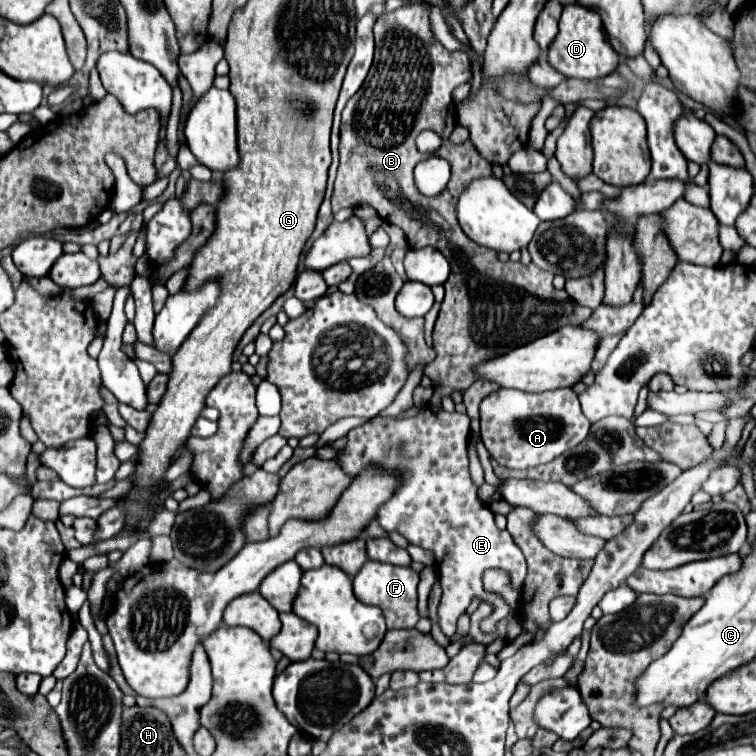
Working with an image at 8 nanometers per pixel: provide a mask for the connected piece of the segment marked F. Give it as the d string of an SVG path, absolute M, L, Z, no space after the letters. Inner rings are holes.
M371 562L363 564L363 568L355 574L353 578L353 592L363 604L371 604L383 610L387 628L413 628L419 620L417 614L417 584L419 584L419 574L413 568L399 568L393 564L383 564L383 562Z

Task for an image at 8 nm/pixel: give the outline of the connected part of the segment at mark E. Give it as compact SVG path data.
M427 406L421 408L417 416L401 420L395 416L375 416L367 424L349 430L347 446L333 460L341 464L343 472L351 478L357 478L371 464L393 468L397 472L401 484L393 496L379 506L375 518L387 532L395 530L405 536L409 544L435 554L442 588L439 626L443 634L453 636L457 630L457 618L465 614L473 598L479 598L493 606L493 614L499 620L507 620L507 642L511 642L523 630L519 614L499 594L485 590L483 572L489 568L505 570L511 588L521 592L527 576L527 562L511 534L495 526L491 510L477 498L477 486L469 476L467 440L467 414Z

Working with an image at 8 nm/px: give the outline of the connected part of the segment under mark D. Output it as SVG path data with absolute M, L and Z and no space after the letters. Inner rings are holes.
M581 4L563 6L563 16L559 20L559 34L553 40L547 58L549 58L549 64L555 70L559 70L563 76L579 78L579 80L597 80L597 78L609 76L619 64L619 56L609 44L609 38L603 30L599 14Z

